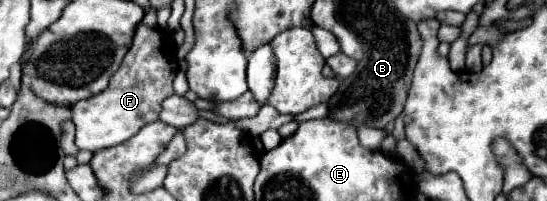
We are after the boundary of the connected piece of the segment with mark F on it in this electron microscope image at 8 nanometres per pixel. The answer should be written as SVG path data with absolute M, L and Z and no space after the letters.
M145 24L137 26L133 46L125 54L121 68L113 74L109 86L91 98L79 100L71 106L73 122L77 126L75 144L79 150L97 152L103 148L117 146L131 136L135 136L141 126L155 122L161 110L161 100L173 94L173 78L179 70L173 40L161 28L149 28Z

